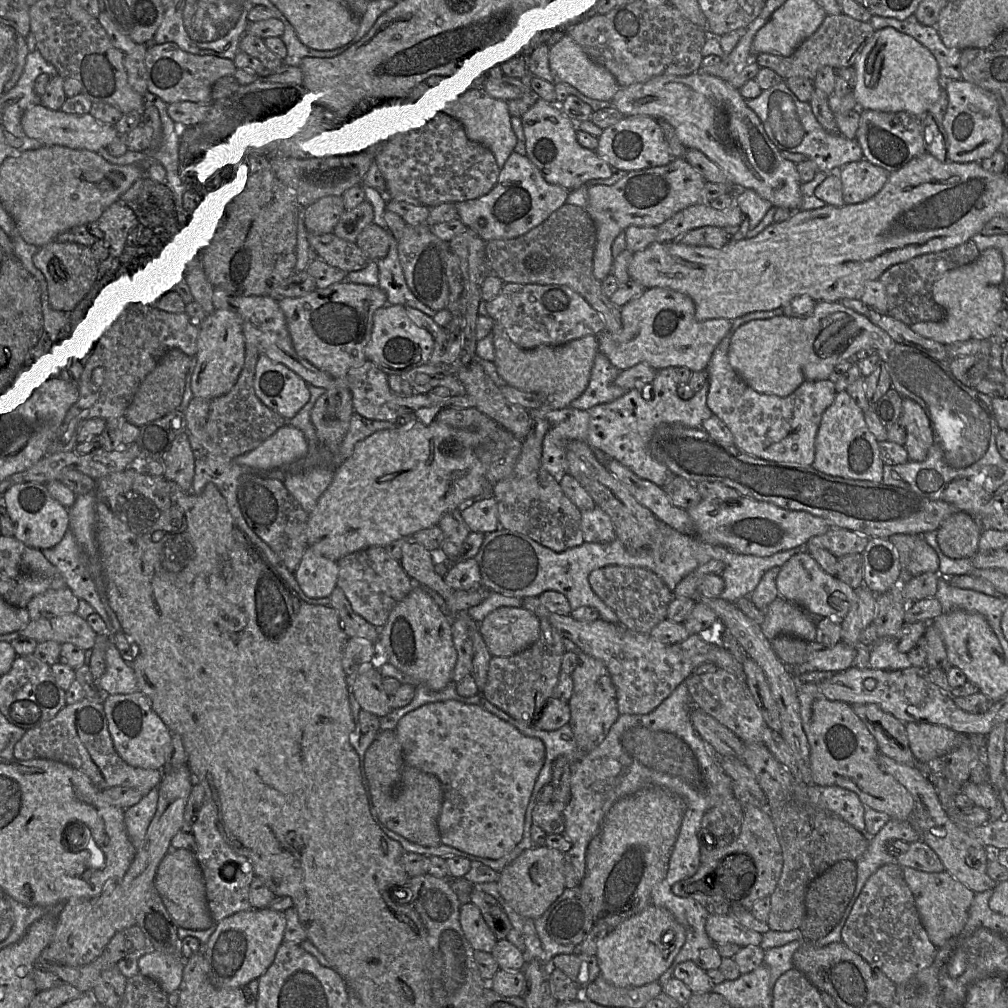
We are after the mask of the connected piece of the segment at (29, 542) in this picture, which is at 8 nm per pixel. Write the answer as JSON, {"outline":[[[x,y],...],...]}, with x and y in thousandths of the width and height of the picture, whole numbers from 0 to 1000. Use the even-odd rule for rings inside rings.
{"outline":[[[35,478],[11,482],[3,491],[3,502],[15,521],[14,533],[25,541],[37,544],[53,544],[63,535],[68,524],[67,505],[55,496],[44,480]]]}

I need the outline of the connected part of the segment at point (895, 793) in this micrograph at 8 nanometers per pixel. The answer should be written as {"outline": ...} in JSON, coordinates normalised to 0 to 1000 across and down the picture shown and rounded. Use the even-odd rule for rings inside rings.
{"outline":[[[792,678],[792,693],[797,724],[804,740],[807,777],[832,780],[849,787],[858,801],[881,808],[885,813],[903,815],[907,795],[902,785],[870,757],[870,736],[845,700],[820,693],[810,678]]]}

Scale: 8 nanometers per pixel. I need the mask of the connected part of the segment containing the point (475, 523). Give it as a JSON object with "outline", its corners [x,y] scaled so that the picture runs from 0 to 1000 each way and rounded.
{"outline":[[[489,493],[466,497],[456,506],[458,514],[469,528],[483,530],[497,523],[494,516],[493,498]]]}

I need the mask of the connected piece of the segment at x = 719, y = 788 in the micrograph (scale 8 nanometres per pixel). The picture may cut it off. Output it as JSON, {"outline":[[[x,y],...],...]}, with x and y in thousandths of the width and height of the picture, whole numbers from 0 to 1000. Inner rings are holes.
{"outline":[[[680,677],[673,680],[672,683],[647,706],[639,709],[615,709],[606,720],[600,733],[580,748],[574,746],[568,725],[564,718],[560,719],[554,724],[541,725],[534,723],[530,717],[521,718],[510,713],[502,706],[487,698],[476,688],[467,691],[457,692],[457,694],[462,698],[475,699],[482,705],[507,718],[521,730],[530,731],[539,736],[541,740],[541,757],[535,766],[528,787],[533,786],[532,789],[534,789],[540,779],[547,777],[548,759],[552,752],[558,750],[563,755],[565,763],[566,792],[561,806],[560,828],[566,835],[566,841],[562,848],[563,854],[566,855],[570,862],[574,878],[580,869],[582,840],[585,834],[594,825],[603,805],[612,795],[643,781],[654,781],[676,791],[681,798],[681,804],[664,852],[662,868],[647,882],[647,897],[653,900],[661,901],[668,907],[670,912],[678,919],[681,932],[677,940],[668,952],[667,957],[654,969],[652,974],[656,977],[660,976],[665,970],[669,970],[668,962],[674,955],[685,952],[688,953],[697,941],[705,940],[707,938],[707,935],[702,930],[699,923],[699,916],[704,907],[703,904],[687,891],[669,887],[667,880],[670,876],[682,872],[691,865],[694,859],[694,843],[696,838],[695,814],[700,806],[702,806],[711,797],[711,795],[713,795],[714,791],[718,788],[727,787],[736,799],[746,799],[754,803],[761,803],[761,795],[758,801],[753,801],[753,795],[750,792],[748,792],[739,782],[731,778],[727,778],[725,773],[717,766],[711,755],[711,750],[706,747],[704,742],[694,732],[687,719],[685,707],[688,700]]]}

